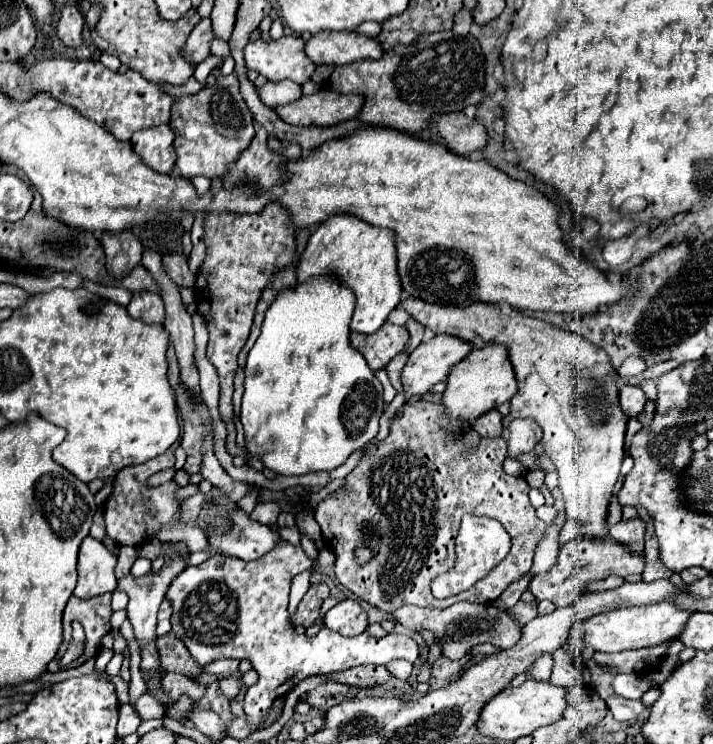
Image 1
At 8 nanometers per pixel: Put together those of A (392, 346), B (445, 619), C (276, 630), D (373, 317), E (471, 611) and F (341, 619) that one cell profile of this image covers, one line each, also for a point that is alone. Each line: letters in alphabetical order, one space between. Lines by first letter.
A
B E
C
D
F

